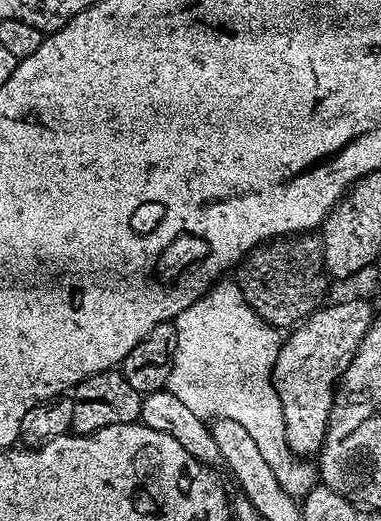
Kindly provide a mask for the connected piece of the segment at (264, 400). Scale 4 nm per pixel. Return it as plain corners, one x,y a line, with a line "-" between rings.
220,280
207,293
202,294
193,305
185,308
174,320
177,332
177,344
173,352
173,368
169,372
166,390
173,392
189,412
204,420
228,418
235,420
253,436
258,451
265,456
265,463
273,470
277,483
285,493
292,496
302,496
317,484
317,470
310,461
304,460
291,449
285,436
285,416
281,412
281,402
271,380
271,371
279,349
283,346
280,331
269,325
241,296
241,288
233,280

